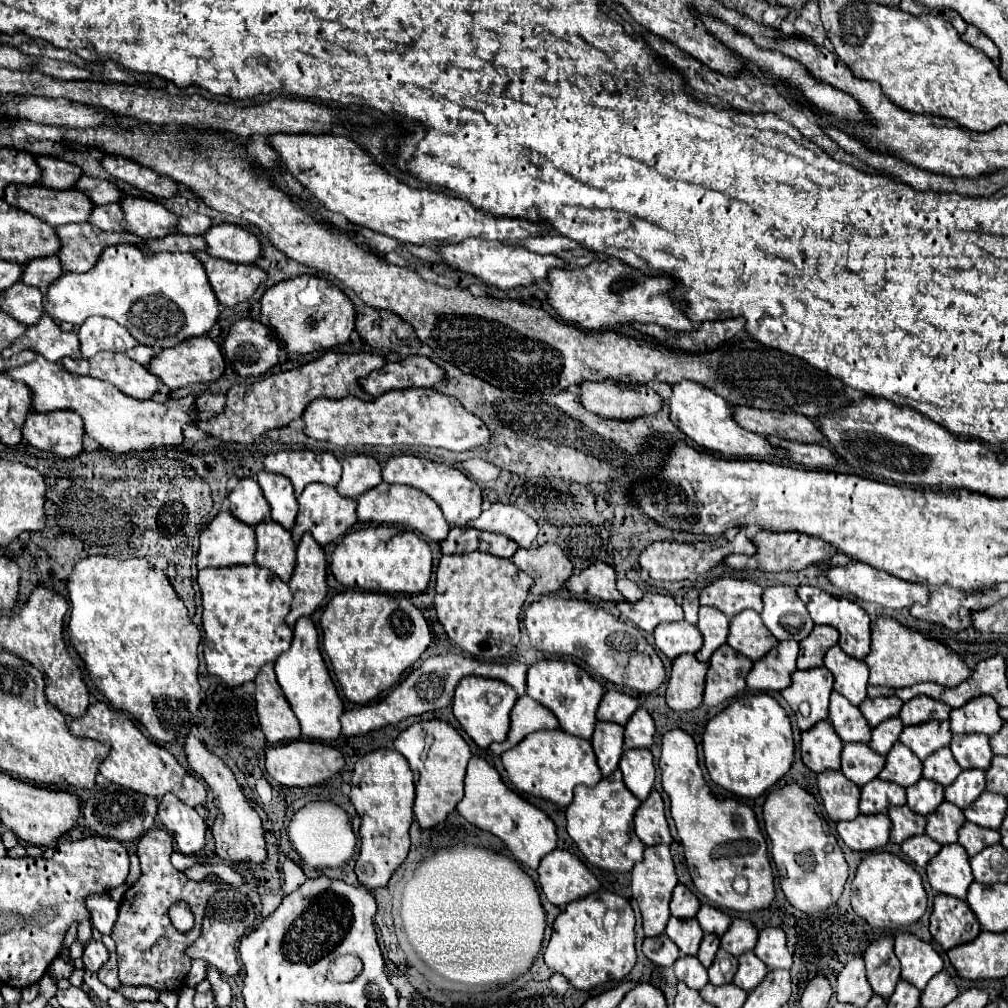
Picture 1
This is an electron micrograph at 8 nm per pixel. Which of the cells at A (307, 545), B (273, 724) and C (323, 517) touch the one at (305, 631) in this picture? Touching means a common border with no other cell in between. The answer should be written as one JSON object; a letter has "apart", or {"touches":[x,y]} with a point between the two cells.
{"A":{"touches":[299,618]},"B":{"touches":[287,700]},"C":"apart"}

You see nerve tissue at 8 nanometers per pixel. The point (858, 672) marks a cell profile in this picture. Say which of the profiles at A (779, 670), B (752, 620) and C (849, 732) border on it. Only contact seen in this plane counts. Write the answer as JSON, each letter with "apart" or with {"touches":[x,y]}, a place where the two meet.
{"A":"apart","B":"apart","C":{"touches":[846,698]}}

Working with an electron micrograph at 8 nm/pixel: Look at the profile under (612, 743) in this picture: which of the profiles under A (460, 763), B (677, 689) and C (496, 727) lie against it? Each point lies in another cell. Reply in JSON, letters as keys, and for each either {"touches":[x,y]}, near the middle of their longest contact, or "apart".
{"A":"apart","B":"apart","C":"apart"}

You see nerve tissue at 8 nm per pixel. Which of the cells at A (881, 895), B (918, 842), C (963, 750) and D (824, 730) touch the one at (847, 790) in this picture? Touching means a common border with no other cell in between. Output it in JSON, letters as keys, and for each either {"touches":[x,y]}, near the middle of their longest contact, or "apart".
{"A":"apart","B":"apart","C":"apart","D":{"touches":[829,770]}}

